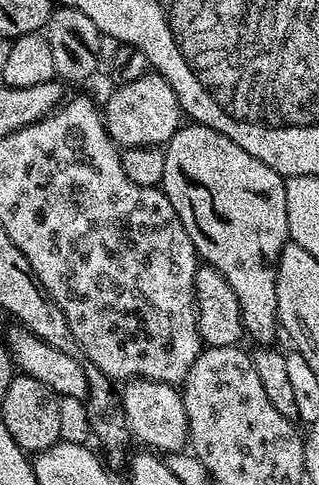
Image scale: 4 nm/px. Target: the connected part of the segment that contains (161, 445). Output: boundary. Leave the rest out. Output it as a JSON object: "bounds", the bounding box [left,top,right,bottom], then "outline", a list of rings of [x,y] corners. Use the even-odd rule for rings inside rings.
{"bounds":[120,378,189,456],"outline":[[[135,378],[120,387],[121,407],[129,425],[130,435],[142,442],[142,447],[168,456],[186,449],[189,441],[189,421],[183,408],[180,389],[167,382]]]}

